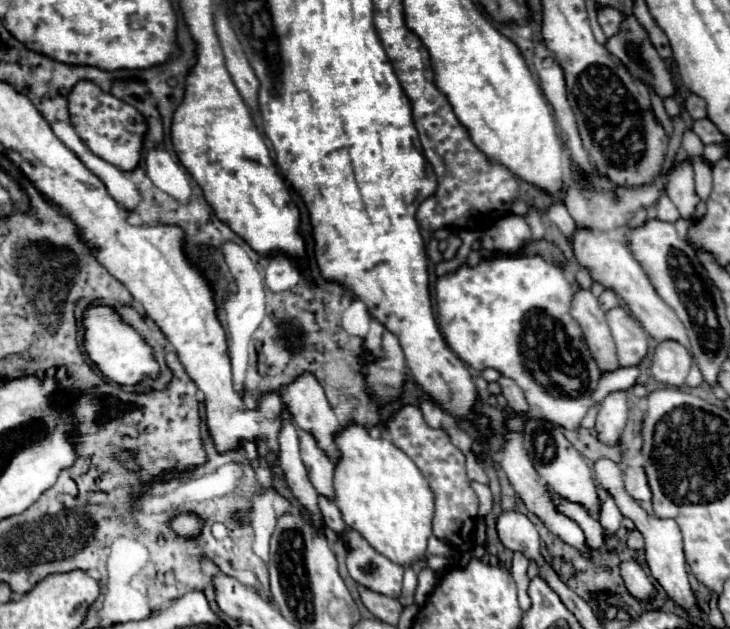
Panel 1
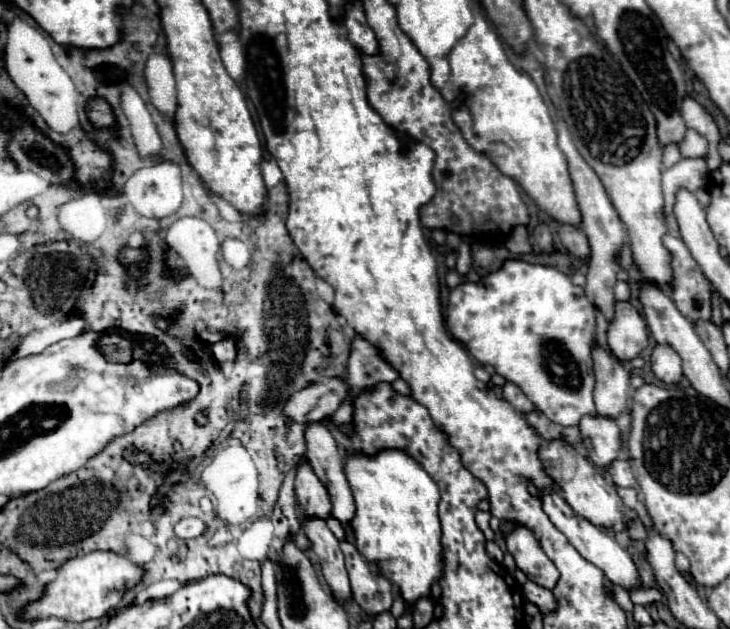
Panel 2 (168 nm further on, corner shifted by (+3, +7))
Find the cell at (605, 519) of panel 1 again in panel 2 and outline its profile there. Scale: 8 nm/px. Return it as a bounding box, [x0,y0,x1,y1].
[579,415,621,471]

